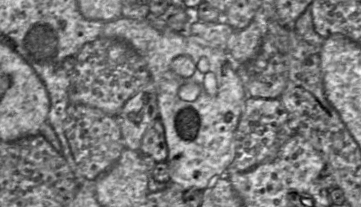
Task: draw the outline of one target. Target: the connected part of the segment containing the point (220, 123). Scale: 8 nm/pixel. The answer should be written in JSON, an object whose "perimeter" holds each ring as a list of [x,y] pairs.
{"perimeter":[[[121,16],[116,20],[105,22],[101,36],[127,42],[145,59],[157,89],[158,118],[165,130],[170,182],[180,185],[184,190],[196,188],[203,191],[215,179],[227,174],[233,161],[235,134],[247,92],[238,72],[231,67],[229,61],[226,61],[229,52],[211,47],[199,36],[190,34],[191,24],[188,20],[182,32],[162,32],[148,19],[135,20]]]}

